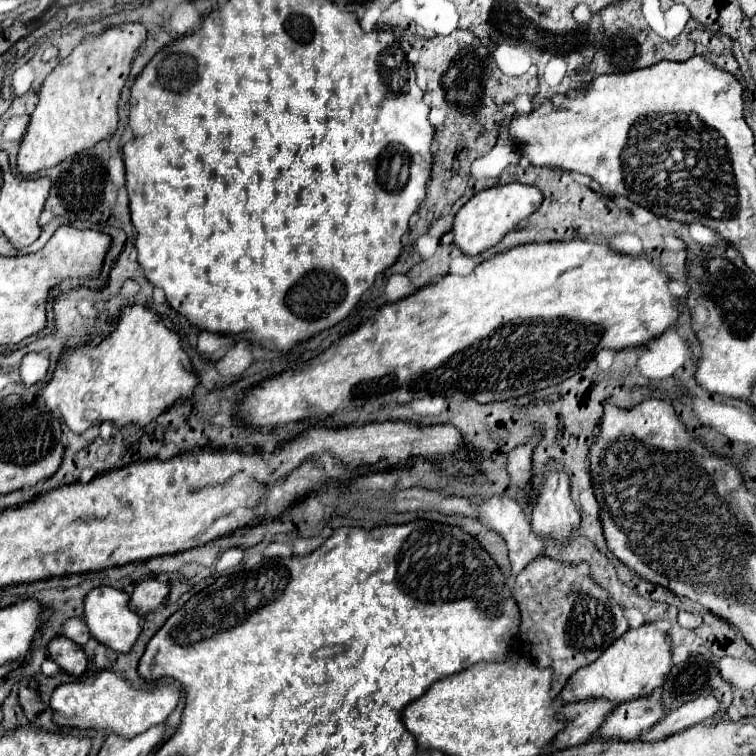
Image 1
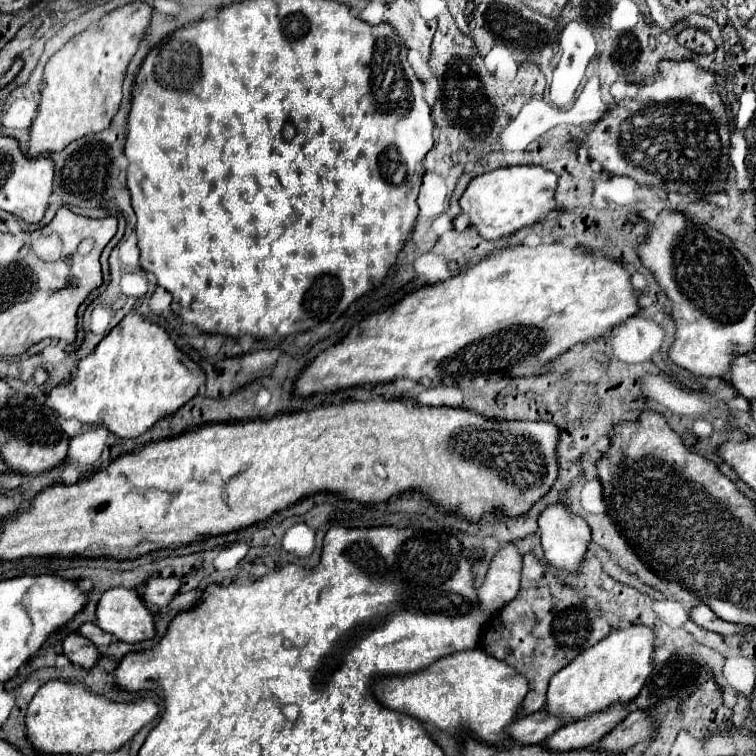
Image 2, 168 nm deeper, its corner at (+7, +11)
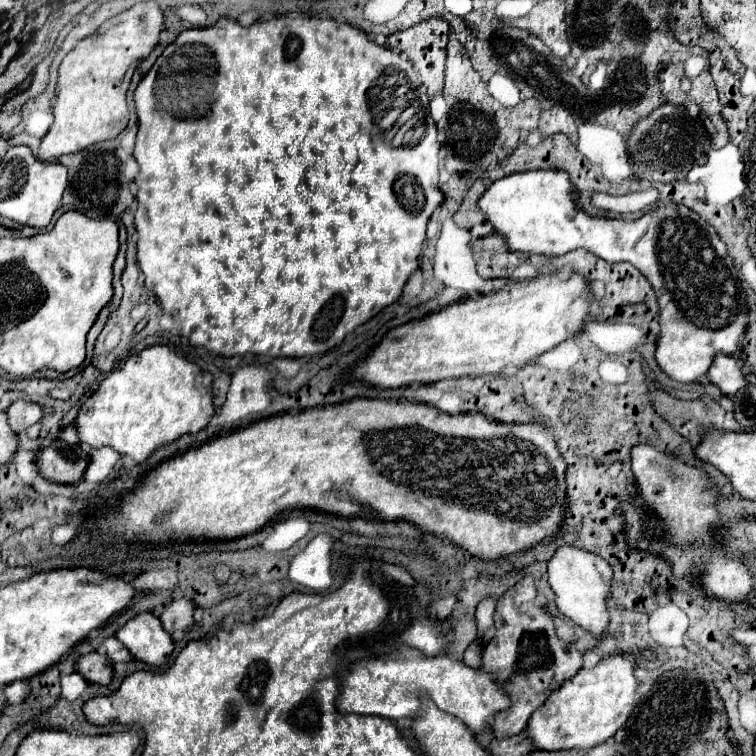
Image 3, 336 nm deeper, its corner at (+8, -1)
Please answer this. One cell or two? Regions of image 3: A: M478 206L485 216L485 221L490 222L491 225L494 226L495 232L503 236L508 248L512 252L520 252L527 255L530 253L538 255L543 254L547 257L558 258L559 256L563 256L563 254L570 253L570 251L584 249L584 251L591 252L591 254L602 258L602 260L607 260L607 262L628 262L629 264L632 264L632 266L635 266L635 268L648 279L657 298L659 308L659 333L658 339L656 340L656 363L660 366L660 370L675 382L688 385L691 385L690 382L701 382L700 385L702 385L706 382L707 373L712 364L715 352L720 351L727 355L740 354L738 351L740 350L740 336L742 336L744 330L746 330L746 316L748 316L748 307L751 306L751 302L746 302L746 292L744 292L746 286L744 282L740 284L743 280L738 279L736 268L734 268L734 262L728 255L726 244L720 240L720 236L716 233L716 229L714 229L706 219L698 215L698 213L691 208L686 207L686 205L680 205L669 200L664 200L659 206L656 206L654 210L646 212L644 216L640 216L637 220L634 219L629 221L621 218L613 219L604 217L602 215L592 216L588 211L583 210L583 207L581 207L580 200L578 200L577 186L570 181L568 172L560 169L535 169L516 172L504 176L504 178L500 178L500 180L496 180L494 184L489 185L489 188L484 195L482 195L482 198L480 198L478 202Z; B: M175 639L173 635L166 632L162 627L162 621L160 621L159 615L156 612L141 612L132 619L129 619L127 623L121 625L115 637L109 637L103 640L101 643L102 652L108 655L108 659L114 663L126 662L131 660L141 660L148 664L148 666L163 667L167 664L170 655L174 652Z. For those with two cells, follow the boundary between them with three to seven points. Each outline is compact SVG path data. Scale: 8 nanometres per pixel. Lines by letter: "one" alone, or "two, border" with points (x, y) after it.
A: one
B: two, border (115, 636), (125, 647), (133, 658)

